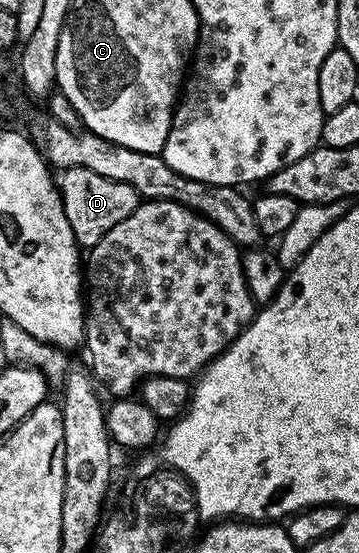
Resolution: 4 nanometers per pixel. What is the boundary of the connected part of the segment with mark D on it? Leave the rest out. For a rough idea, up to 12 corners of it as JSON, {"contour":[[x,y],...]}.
{"contour":[[81,167],[58,186],[80,247],[141,203],[129,183]]}

